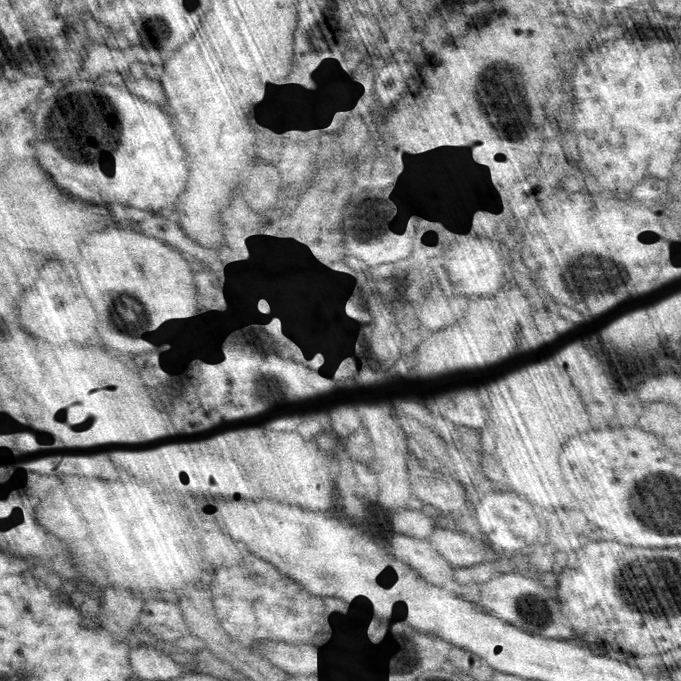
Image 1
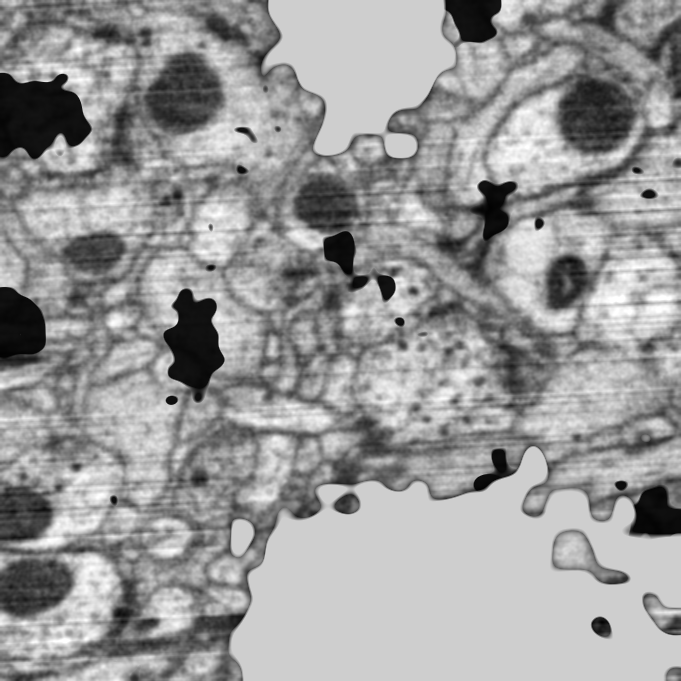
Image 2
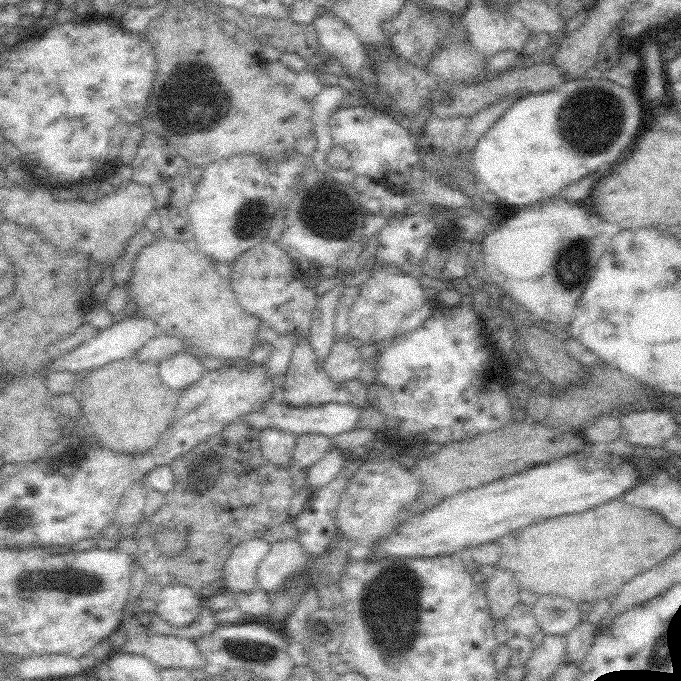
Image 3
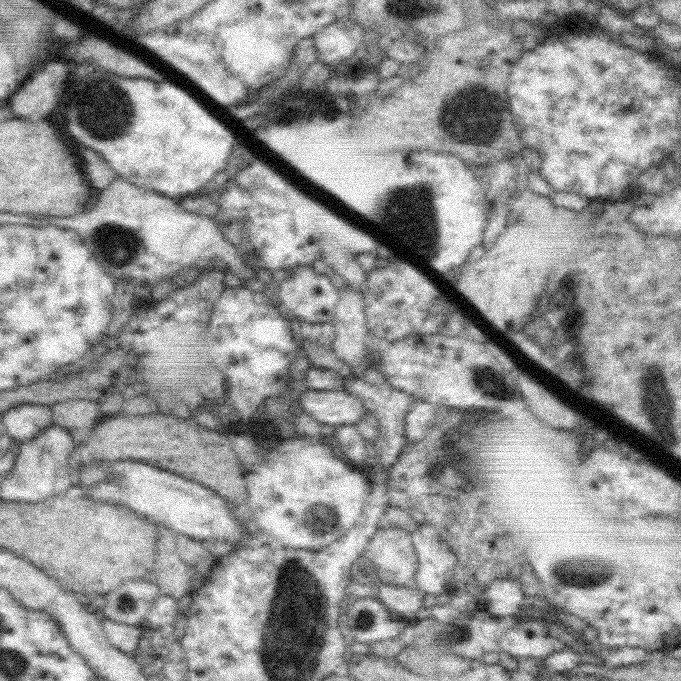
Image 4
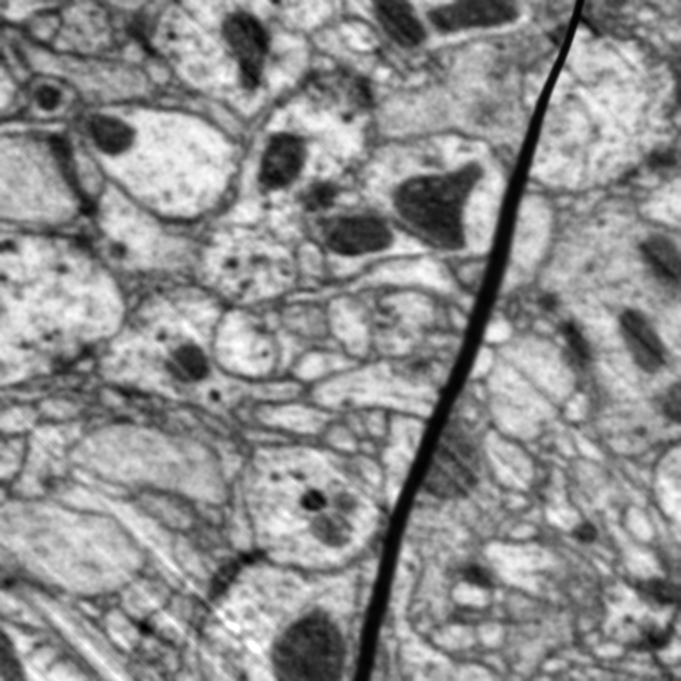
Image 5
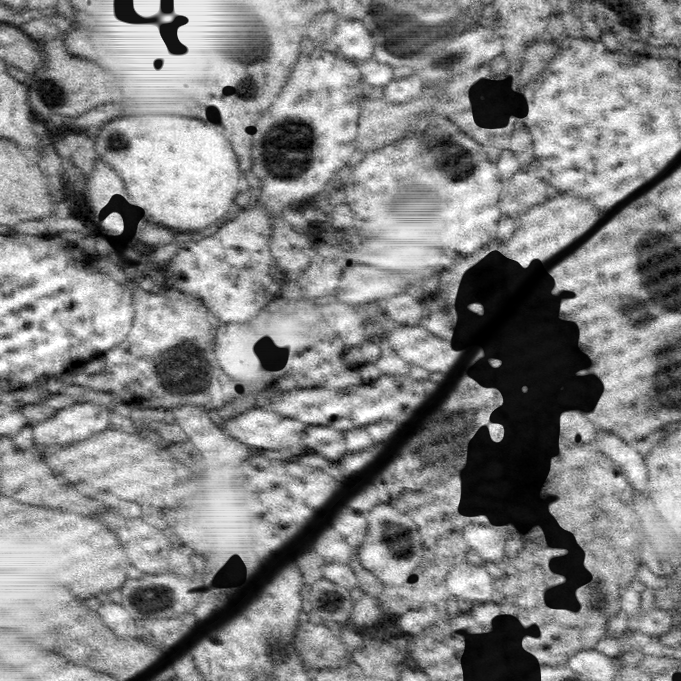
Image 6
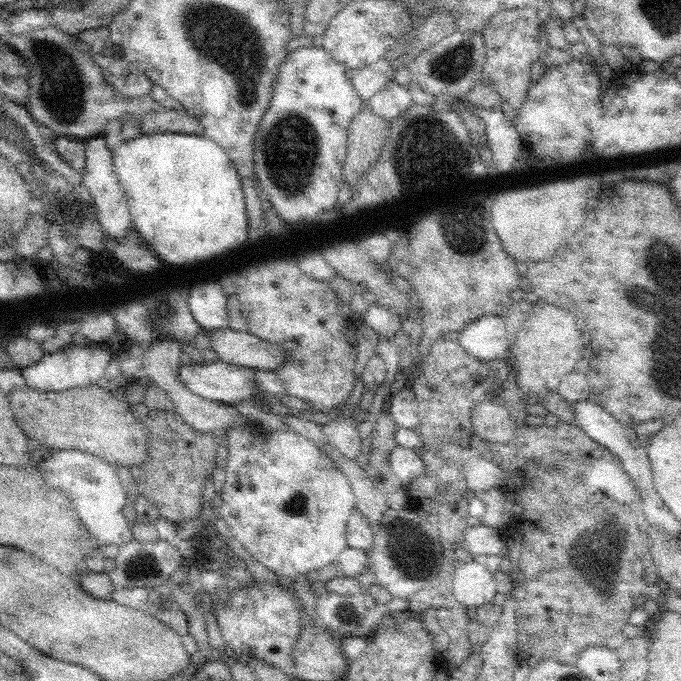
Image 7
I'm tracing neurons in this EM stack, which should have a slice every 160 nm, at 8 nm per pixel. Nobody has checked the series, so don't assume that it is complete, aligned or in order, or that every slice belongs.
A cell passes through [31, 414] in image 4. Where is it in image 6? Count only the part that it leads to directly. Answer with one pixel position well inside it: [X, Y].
[5, 421]

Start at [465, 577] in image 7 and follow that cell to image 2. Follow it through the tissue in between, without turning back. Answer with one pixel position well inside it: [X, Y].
[172, 609]

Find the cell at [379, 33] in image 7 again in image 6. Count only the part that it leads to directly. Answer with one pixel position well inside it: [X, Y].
[355, 42]

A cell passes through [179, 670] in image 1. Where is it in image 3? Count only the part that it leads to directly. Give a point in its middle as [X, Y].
[539, 669]

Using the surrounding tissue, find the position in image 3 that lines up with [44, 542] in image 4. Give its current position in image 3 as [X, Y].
[639, 546]

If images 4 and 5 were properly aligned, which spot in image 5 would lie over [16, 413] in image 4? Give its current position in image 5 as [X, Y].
[15, 419]

